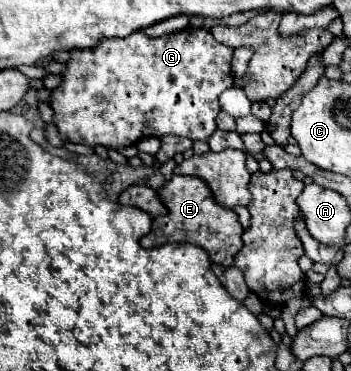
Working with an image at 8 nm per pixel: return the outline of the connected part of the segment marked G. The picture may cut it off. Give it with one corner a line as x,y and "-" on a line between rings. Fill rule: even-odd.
187,27
179,33
171,33
171,35
165,35
165,37
147,37
143,31
135,31
131,33
129,37
125,39
101,39
97,47
93,49
77,49
71,53
71,59
67,63
67,71
63,73
63,83
53,89
53,101
51,101
51,107
55,111
55,123
57,123
57,129
61,133
61,137
67,137
71,143
85,143
89,147
95,147
95,145
105,145
105,147
113,147
113,149
119,149
119,147
127,147
127,145
135,145
137,139
143,139
143,137
159,137
159,135
181,135
181,137
189,137
189,139
201,139
201,141
207,141
213,131
217,129
215,125
215,117
217,113
221,111
219,107
219,95
229,89
233,85
233,75
231,75
231,57
233,57
233,49
227,47
227,45
221,45
219,41
215,41
215,37
211,35
209,29
193,29
193,27

